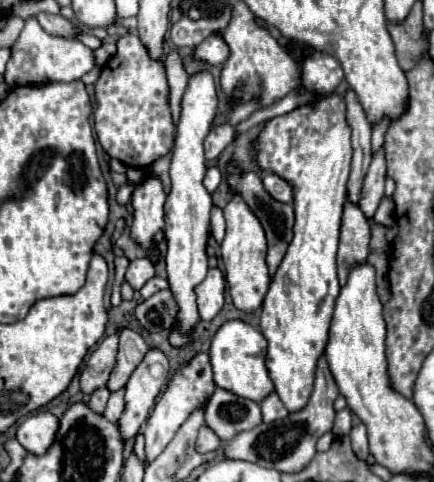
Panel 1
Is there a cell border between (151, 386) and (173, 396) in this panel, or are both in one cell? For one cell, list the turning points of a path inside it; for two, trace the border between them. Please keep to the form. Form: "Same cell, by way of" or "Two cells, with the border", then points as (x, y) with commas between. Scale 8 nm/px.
Two cells, with the border (143, 429), (144, 425), (146, 424), (146, 421), (149, 419), (152, 409), (155, 407), (158, 397), (160, 397), (160, 393), (164, 391), (170, 379)

